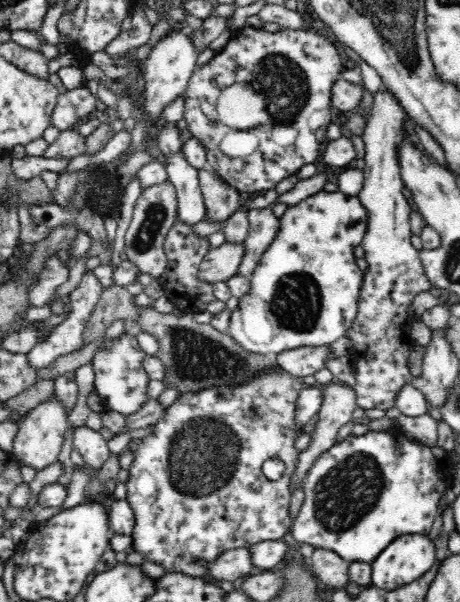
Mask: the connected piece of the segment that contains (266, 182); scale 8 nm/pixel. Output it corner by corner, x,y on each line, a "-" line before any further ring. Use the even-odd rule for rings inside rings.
243,27
232,32
229,41
225,46
217,53
209,55
209,60
205,63
199,63
195,72
193,72
192,77
189,79
188,88
185,94
185,109
184,109
184,119
181,127
185,133
185,136
195,137
198,141
201,141
201,145
205,147
207,168
221,176
229,185
235,187
240,192
255,192
257,190
269,190
274,189
277,182
281,179
291,176
293,173
297,173
298,170
305,166
305,164
313,164
319,156
319,146
321,146
322,140
326,137
327,127
332,126
331,123
331,92
333,84
340,78
343,74
342,71
343,64
341,63
341,56
337,53
335,46
330,42
327,42
323,36
318,36
318,34
313,32
308,32
308,30
289,30
282,29
280,32
266,32
264,29
255,29
254,27
-
265,124
271,124
276,131
278,137
274,142
269,142
269,144
261,144
259,142
259,148
255,150
247,157
229,156
229,154
223,153
220,144
221,136
225,130
235,129
235,130
255,130
259,126
265,126

